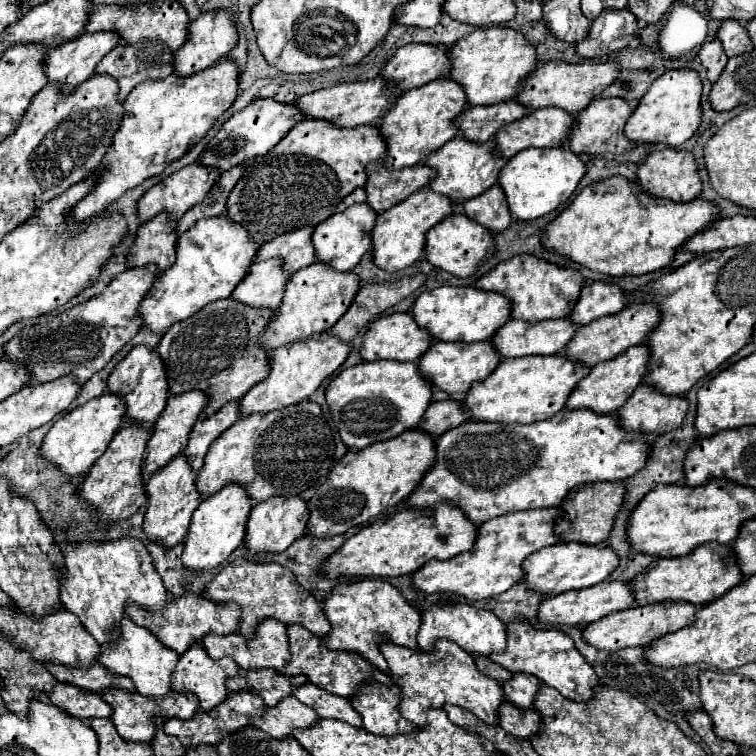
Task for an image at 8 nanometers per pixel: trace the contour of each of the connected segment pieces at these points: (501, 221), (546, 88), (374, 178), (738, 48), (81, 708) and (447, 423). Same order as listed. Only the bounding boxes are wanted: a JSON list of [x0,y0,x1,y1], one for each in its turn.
[[462,184,512,232],[518,60,620,114],[364,160,436,212],[716,20,754,56],[50,682,112,720],[418,400,470,436]]

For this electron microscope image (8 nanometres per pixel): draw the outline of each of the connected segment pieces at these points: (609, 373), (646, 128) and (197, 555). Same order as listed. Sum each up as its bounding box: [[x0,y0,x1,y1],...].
[[566,344,650,414],[626,68,702,148],[182,484,252,570]]

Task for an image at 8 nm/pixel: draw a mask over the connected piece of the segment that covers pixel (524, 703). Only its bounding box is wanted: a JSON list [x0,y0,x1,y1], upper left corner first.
[502,674,540,708]

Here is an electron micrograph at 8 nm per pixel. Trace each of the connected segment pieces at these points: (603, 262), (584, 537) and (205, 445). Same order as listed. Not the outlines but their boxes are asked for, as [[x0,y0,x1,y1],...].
[[544,176,720,276],[556,482,626,544],[184,400,240,470]]

